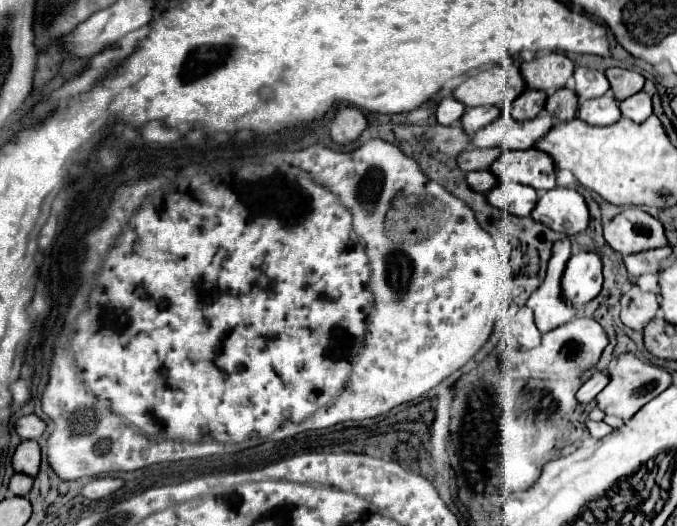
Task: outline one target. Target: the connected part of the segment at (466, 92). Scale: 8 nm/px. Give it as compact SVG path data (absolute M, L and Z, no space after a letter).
M497 64L491 70L477 72L463 80L455 90L453 98L471 106L487 106L487 104L509 104L525 90L519 68L511 64L511 70Z

